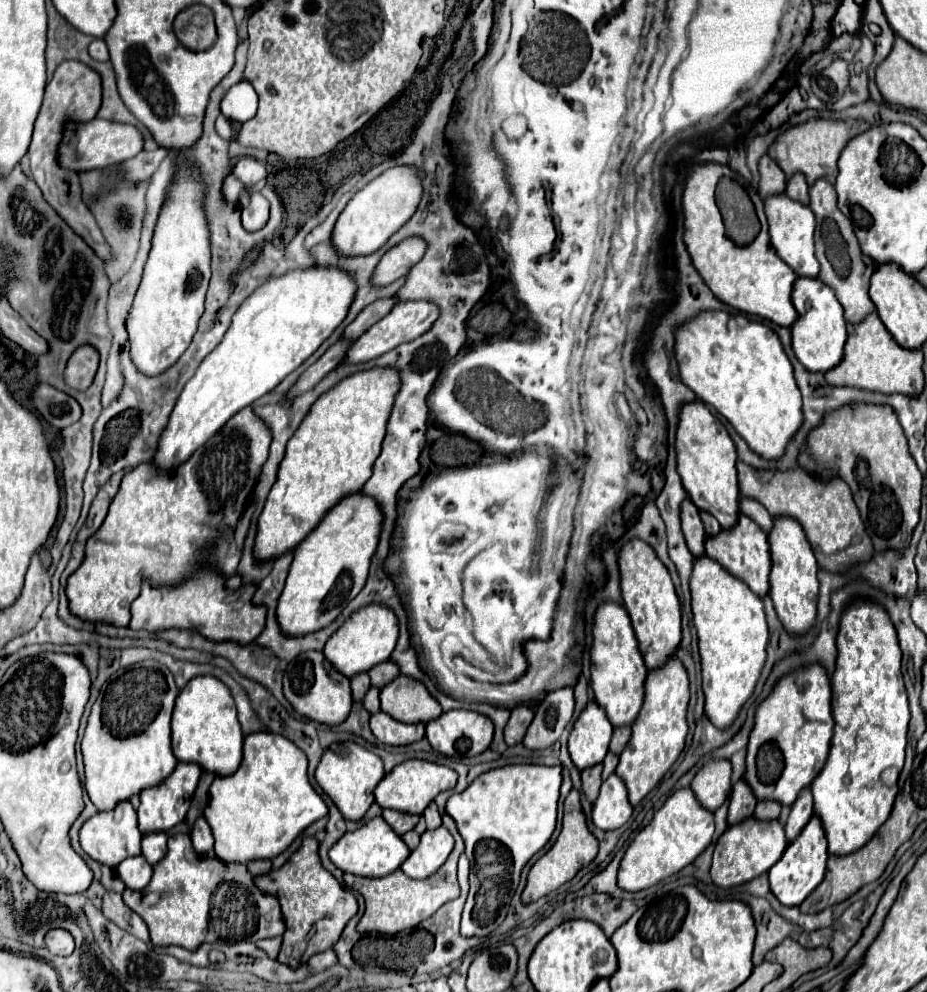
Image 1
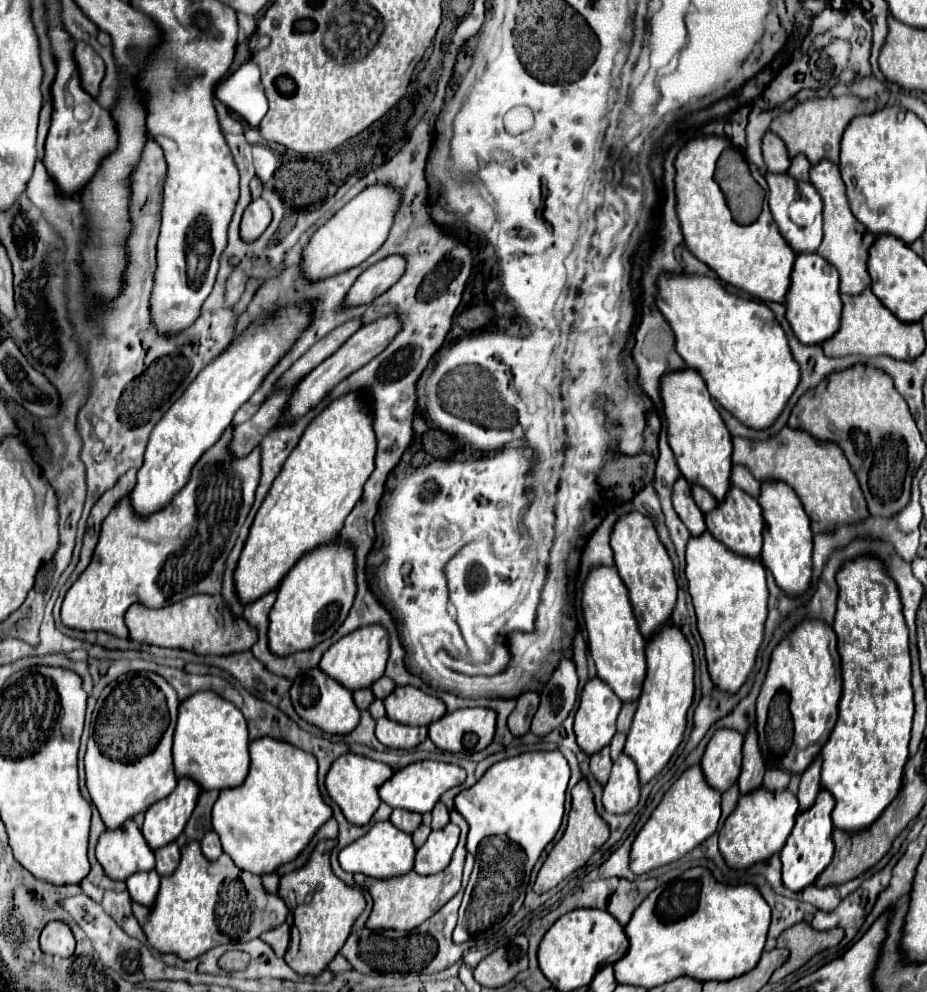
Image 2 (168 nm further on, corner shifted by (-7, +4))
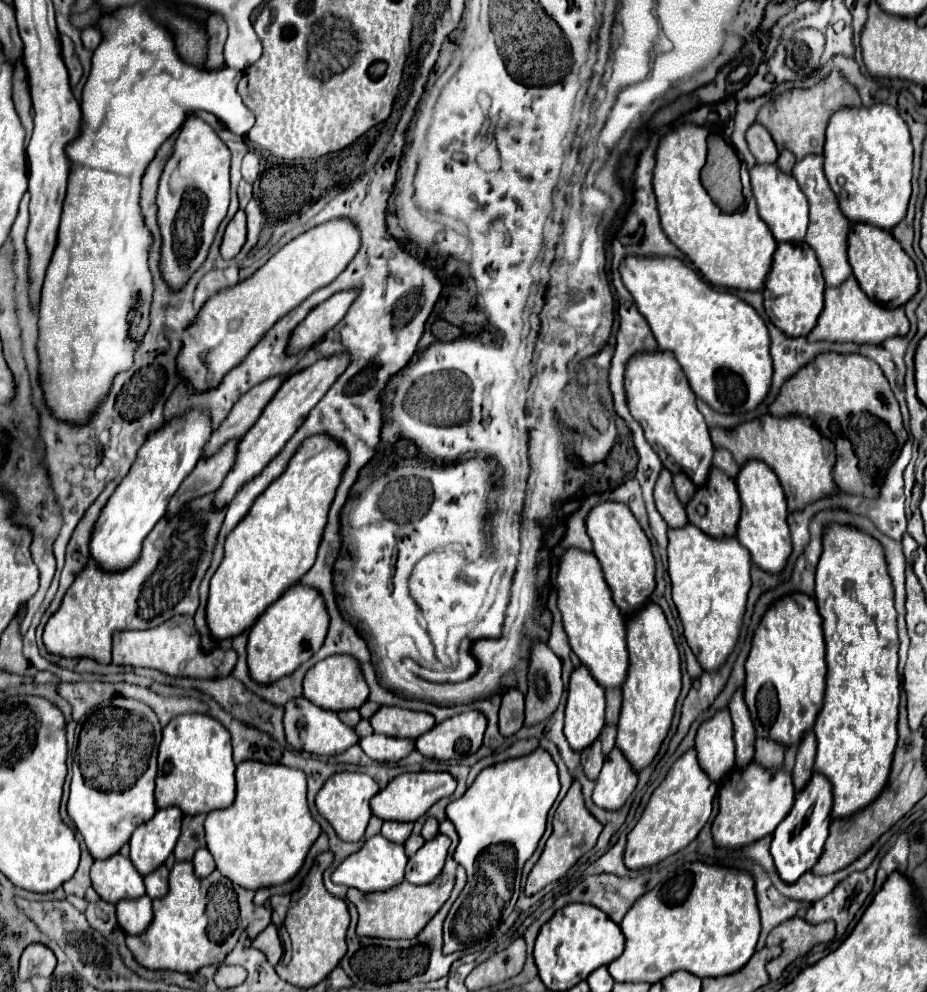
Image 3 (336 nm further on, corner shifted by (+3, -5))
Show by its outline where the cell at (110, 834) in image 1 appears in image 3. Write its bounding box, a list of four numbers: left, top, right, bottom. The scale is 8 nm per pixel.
[90,854,144,904]

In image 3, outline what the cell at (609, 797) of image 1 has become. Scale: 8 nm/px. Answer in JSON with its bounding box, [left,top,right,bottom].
[592,746,636,810]

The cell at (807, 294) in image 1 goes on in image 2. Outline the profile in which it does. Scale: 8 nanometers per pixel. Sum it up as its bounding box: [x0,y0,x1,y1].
[786,255,842,345]

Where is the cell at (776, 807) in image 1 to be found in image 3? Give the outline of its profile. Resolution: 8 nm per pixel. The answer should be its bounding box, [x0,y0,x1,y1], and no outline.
[754,738,784,768]

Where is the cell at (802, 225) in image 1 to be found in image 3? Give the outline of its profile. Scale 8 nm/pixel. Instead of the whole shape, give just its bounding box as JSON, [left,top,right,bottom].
[750,164,808,242]

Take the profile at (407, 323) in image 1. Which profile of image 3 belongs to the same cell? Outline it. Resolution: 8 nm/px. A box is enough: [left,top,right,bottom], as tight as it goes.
[214,356,346,508]

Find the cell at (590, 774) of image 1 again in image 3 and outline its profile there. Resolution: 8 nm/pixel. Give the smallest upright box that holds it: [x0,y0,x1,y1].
[582,740,604,780]

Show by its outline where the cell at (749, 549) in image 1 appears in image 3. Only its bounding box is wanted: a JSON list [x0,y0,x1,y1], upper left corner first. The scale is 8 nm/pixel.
[686,466,740,536]

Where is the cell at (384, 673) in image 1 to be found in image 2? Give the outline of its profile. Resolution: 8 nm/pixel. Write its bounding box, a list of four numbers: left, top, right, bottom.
[372,675,396,699]

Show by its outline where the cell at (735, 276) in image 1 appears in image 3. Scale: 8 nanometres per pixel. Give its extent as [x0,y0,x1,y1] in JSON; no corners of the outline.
[654,124,776,292]

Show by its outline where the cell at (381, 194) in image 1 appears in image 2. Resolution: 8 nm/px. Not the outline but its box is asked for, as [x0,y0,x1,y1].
[302,185,402,281]

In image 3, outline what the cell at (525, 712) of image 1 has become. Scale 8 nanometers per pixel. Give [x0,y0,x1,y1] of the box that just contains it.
[500,688,524,736]

